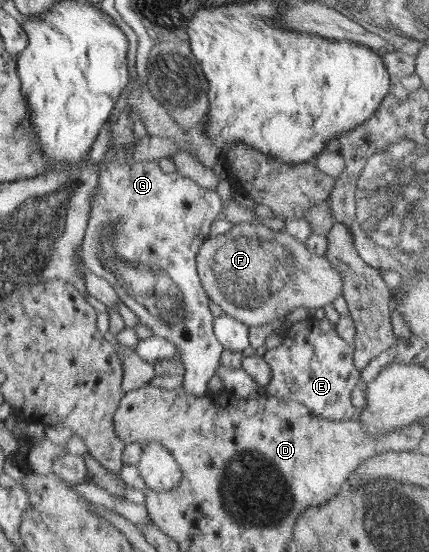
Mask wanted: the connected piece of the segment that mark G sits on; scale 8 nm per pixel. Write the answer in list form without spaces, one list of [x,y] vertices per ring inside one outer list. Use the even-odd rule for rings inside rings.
[[[127,107],[126,112],[122,112],[120,117],[112,126],[110,126],[110,133],[112,133],[112,145],[109,150],[104,155],[103,169],[100,171],[98,180],[98,190],[94,192],[92,196],[92,204],[90,207],[90,212],[88,215],[86,230],[83,236],[83,241],[81,244],[81,260],[83,260],[83,265],[87,270],[101,276],[104,280],[107,280],[117,292],[119,300],[124,302],[134,314],[140,319],[142,325],[146,325],[148,330],[152,330],[152,334],[158,337],[163,337],[167,339],[168,342],[175,343],[178,356],[180,360],[184,363],[185,374],[184,382],[182,388],[185,392],[190,394],[190,396],[202,396],[204,393],[208,392],[206,386],[208,386],[208,380],[216,374],[216,370],[221,363],[221,354],[224,351],[223,346],[218,342],[216,336],[213,332],[213,320],[215,319],[208,308],[208,295],[207,292],[203,290],[201,285],[201,280],[199,279],[199,274],[197,273],[197,254],[202,243],[209,238],[210,224],[222,214],[223,205],[220,196],[212,190],[205,189],[206,198],[186,198],[188,194],[186,192],[196,192],[198,185],[196,182],[192,181],[192,178],[185,177],[184,174],[176,173],[164,174],[160,170],[160,166],[156,164],[156,161],[145,160],[140,162],[120,162],[123,160],[123,156],[119,155],[119,150],[123,150],[125,146],[129,144],[135,144],[140,138],[134,135],[132,132],[132,122],[130,122],[130,108]]]

